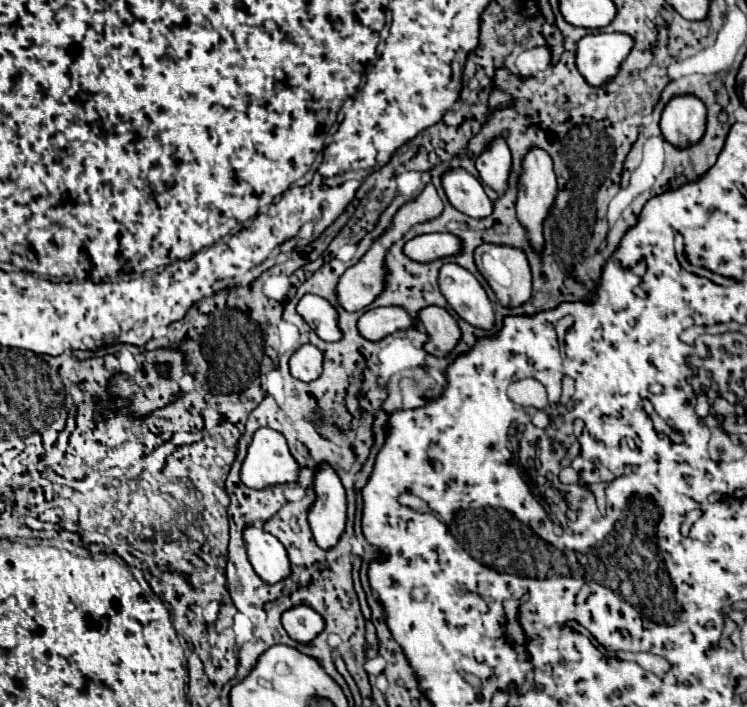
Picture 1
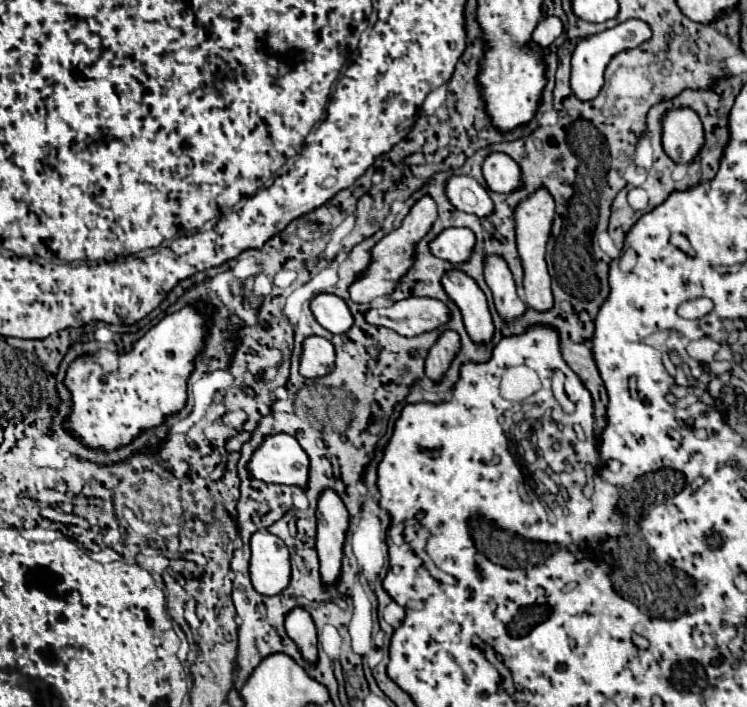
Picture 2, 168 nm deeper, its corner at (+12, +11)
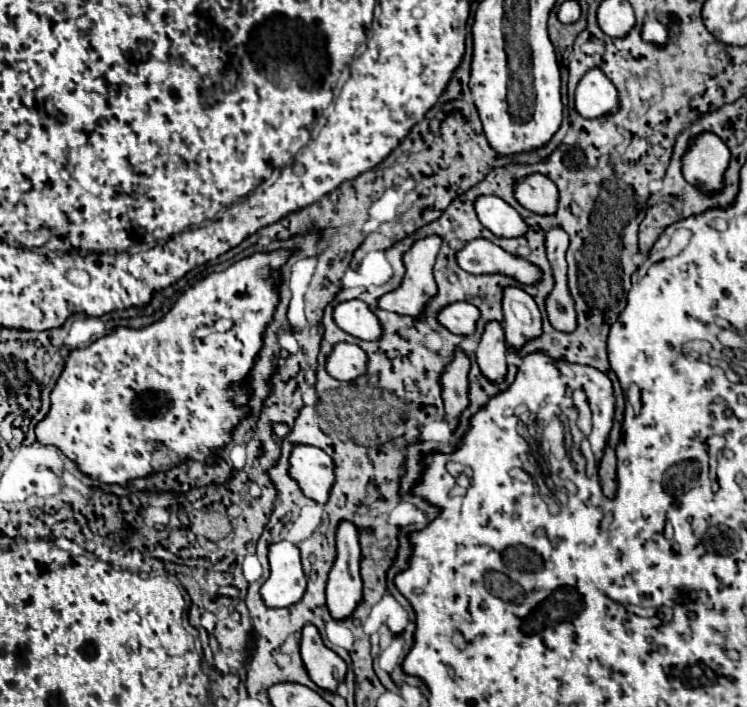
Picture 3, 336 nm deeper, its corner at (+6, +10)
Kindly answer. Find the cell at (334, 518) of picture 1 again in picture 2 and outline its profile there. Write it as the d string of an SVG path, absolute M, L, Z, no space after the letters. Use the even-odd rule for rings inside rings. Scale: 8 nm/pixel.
M332 488L322 490L318 498L316 518L318 518L316 550L320 558L320 574L324 582L332 584L340 574L342 544L344 534L348 530L348 512L340 496Z

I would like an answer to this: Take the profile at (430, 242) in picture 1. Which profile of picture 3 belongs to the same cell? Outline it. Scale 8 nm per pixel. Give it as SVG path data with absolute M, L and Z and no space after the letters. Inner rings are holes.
M474 239L466 243L466 247L458 251L456 259L458 265L472 275L500 273L516 279L522 285L536 285L542 279L542 269L538 269L538 265L522 257L514 257L486 239Z

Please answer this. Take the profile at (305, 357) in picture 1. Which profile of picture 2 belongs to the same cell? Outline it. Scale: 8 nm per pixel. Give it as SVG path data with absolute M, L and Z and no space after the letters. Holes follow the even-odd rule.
M308 336L302 342L298 372L306 378L320 378L320 376L328 374L334 368L332 350L334 350L334 346L328 340L324 340L320 336Z

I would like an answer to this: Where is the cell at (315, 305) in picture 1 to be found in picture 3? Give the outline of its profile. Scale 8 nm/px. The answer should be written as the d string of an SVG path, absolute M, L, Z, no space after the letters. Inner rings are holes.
M360 299L340 303L334 309L334 321L340 329L344 329L346 333L350 333L358 339L376 341L382 337L382 325L380 325L378 317Z

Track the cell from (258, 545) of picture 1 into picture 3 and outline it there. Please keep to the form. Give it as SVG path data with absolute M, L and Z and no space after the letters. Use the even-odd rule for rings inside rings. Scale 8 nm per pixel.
M288 541L270 545L270 577L260 595L268 607L290 607L306 591L306 577L300 563L300 551Z

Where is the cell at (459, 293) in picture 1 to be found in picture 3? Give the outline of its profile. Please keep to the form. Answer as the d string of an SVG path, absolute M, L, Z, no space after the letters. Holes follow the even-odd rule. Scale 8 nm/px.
M492 321L486 325L486 331L482 335L482 341L476 351L476 361L482 371L482 375L492 383L502 383L506 379L506 339L502 325Z

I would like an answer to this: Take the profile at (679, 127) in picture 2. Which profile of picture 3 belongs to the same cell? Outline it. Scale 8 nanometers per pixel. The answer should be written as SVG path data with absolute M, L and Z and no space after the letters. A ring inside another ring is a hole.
M712 133L698 135L682 159L682 173L690 185L702 193L718 193L722 189L722 173L730 163L730 149Z

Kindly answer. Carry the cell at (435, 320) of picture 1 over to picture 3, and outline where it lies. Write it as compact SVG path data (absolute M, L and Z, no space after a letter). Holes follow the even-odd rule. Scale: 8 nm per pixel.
M456 349L454 361L446 367L442 375L442 399L446 407L446 419L450 425L450 431L454 433L462 411L468 407L468 371L470 371L470 359L462 349Z

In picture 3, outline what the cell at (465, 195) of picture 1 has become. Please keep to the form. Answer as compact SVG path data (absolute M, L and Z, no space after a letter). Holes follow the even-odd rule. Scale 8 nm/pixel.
M478 197L476 199L476 213L480 223L490 229L496 237L522 237L526 233L526 221L522 221L520 213L510 207L506 201L500 197Z

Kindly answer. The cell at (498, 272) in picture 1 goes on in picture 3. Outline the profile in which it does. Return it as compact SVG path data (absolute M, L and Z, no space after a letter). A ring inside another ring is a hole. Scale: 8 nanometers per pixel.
M506 287L504 289L504 335L506 343L520 351L530 339L542 335L542 315L534 299L518 289Z

